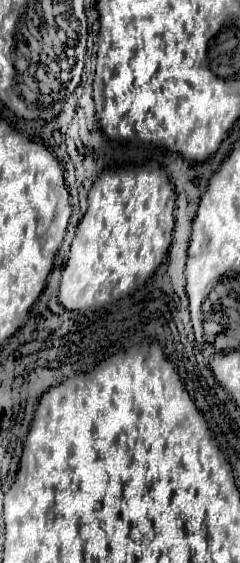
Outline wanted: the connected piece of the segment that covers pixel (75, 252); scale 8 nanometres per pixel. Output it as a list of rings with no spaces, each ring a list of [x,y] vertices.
[[[143,165],[143,167],[105,171],[89,191],[89,209],[77,227],[69,259],[61,275],[61,287],[59,287],[61,305],[69,311],[82,313],[97,311],[143,287],[145,281],[155,273],[155,269],[167,257],[173,223],[175,223],[173,209],[175,209],[175,191],[167,173],[161,167]]]

